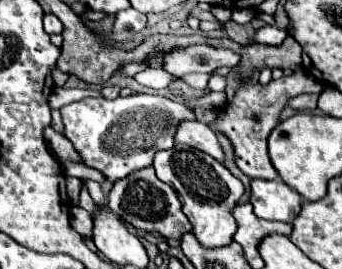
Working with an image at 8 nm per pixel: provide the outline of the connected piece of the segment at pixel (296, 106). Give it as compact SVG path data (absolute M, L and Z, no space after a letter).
M317 94L295 96L287 102L287 106L291 106L293 110L299 110L299 112L313 112L317 108Z

